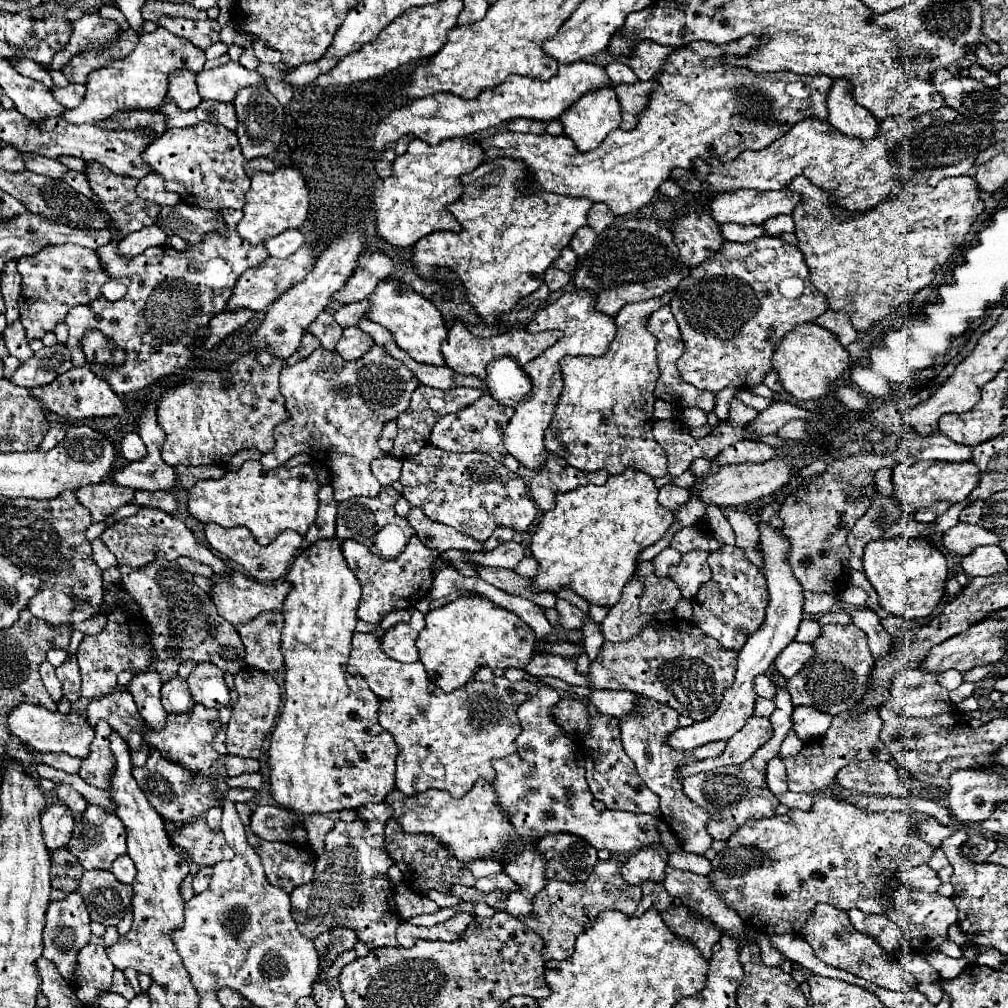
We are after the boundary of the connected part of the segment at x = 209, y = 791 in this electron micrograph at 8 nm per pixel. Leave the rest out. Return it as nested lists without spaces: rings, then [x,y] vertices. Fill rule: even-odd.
[[[153,750],[147,758],[145,766],[133,766],[133,778],[137,780],[139,788],[147,796],[149,804],[165,818],[171,822],[183,822],[189,824],[193,818],[203,816],[209,808],[219,804],[217,794],[213,792],[211,778],[203,774],[189,774],[189,770],[181,770],[181,766],[173,766],[173,762],[165,762],[157,750]]]

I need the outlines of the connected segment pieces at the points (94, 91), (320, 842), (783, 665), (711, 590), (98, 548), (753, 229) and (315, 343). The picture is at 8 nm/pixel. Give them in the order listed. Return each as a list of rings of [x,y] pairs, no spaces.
[[[157,28],[151,34],[141,34],[141,42],[137,48],[123,60],[113,62],[113,66],[95,70],[87,78],[87,94],[75,110],[67,110],[63,118],[75,124],[83,122],[97,122],[105,120],[109,114],[121,112],[121,110],[133,110],[133,108],[157,108],[161,106],[161,100],[165,98],[165,86],[167,78],[175,70],[191,70],[191,72],[201,72],[205,64],[205,52],[197,46],[193,46],[185,38],[177,38],[165,28]]]
[[[313,816],[309,818],[309,828],[307,828],[307,834],[309,834],[309,844],[313,848],[313,852],[317,856],[323,854],[323,846],[325,846],[325,834],[333,828],[333,818],[329,816]]]
[[[791,642],[777,658],[775,658],[775,670],[783,676],[783,678],[791,678],[793,674],[797,674],[797,670],[801,670],[801,666],[813,656],[813,648],[811,644],[801,644],[801,642]]]
[[[721,546],[709,554],[707,564],[711,566],[711,580],[701,586],[701,592],[693,602],[693,622],[711,638],[719,640],[725,648],[741,650],[743,642],[761,626],[765,608],[769,604],[769,592],[765,576],[749,564],[745,554],[735,546]]]
[[[99,538],[93,540],[91,546],[93,546],[93,558],[95,558],[95,562],[97,562],[97,566],[101,570],[109,570],[109,568],[118,565],[116,557],[106,546],[101,546],[101,540]]]
[[[727,222],[721,226],[721,234],[725,236],[725,240],[731,240],[731,242],[749,242],[749,240],[755,240],[759,236],[765,236],[765,230],[759,224],[743,226],[743,224]]]
[[[305,332],[303,334],[303,338],[301,338],[301,344],[299,344],[299,348],[297,348],[297,352],[295,354],[291,354],[287,360],[285,360],[285,364],[295,364],[295,362],[299,362],[299,360],[303,360],[303,358],[307,358],[313,350],[317,350],[321,346],[321,342],[313,336],[313,334],[309,334],[309,332]]]

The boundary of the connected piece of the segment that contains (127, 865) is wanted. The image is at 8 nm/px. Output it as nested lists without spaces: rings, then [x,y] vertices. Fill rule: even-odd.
[[[123,854],[123,856],[119,856],[115,862],[113,862],[113,868],[111,868],[111,872],[115,874],[115,878],[119,880],[119,882],[123,882],[123,884],[131,884],[133,880],[135,880],[135,864],[133,864],[133,860],[127,856],[127,854]]]

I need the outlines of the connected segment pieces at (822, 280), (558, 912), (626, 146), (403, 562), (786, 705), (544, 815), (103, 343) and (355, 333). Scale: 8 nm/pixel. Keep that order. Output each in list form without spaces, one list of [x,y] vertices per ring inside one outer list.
[[[957,176],[945,178],[935,188],[931,186],[909,186],[899,196],[881,202],[879,208],[873,208],[873,216],[857,216],[851,220],[837,220],[829,210],[829,194],[817,190],[805,178],[795,178],[791,190],[797,190],[803,200],[797,210],[793,210],[797,248],[803,252],[805,264],[809,268],[809,278],[813,286],[825,294],[829,308],[849,314],[855,330],[869,330],[877,320],[891,314],[903,302],[911,300],[921,288],[929,286],[935,278],[935,270],[945,264],[953,250],[963,242],[971,224],[983,214],[985,204],[979,200],[979,190],[973,178]]]
[[[615,858],[605,860],[605,862],[599,860],[595,864],[595,870],[589,874],[589,878],[585,882],[567,884],[567,882],[549,880],[545,884],[545,888],[535,894],[533,912],[527,918],[519,916],[519,920],[523,920],[525,926],[529,926],[533,932],[537,932],[545,940],[545,948],[543,948],[545,962],[569,958],[575,950],[577,934],[583,930],[585,924],[593,922],[603,910],[617,910],[627,916],[631,916],[635,912],[637,902],[641,900],[641,888],[629,886],[621,878],[621,872],[619,872],[621,866],[623,866],[623,862],[619,862]]]
[[[745,36],[729,46],[709,46],[709,42],[691,42],[687,44],[685,48],[679,48],[679,50],[673,50],[673,54],[669,54],[663,62],[663,68],[661,68],[661,74],[657,74],[653,78],[653,82],[657,84],[657,88],[653,88],[653,92],[649,94],[649,102],[645,106],[645,110],[639,114],[639,124],[631,130],[631,132],[625,132],[621,128],[609,132],[609,136],[605,138],[605,142],[601,146],[597,146],[595,150],[591,152],[577,152],[575,146],[571,144],[571,140],[567,136],[535,136],[535,134],[517,134],[517,132],[503,132],[503,134],[495,134],[495,136],[489,136],[485,140],[479,140],[479,146],[483,148],[483,164],[489,164],[493,162],[495,158],[513,158],[513,160],[521,160],[525,164],[525,172],[527,172],[527,178],[533,182],[533,188],[539,188],[539,190],[545,190],[545,192],[555,192],[555,194],[563,194],[563,196],[573,196],[573,198],[589,198],[593,202],[605,202],[609,206],[609,210],[619,216],[619,214],[629,214],[629,212],[635,212],[639,208],[643,208],[645,204],[649,204],[653,200],[653,196],[657,194],[657,188],[661,182],[669,180],[669,174],[673,168],[693,168],[693,160],[695,158],[717,158],[719,162],[727,162],[727,160],[733,160],[737,154],[741,154],[743,150],[763,150],[767,148],[771,142],[775,142],[777,138],[781,138],[781,134],[785,134],[795,122],[803,120],[803,118],[817,118],[817,120],[827,120],[827,110],[825,110],[825,94],[829,92],[829,86],[833,84],[831,78],[825,78],[825,74],[821,76],[805,76],[805,74],[793,74],[793,72],[767,72],[767,74],[757,74],[753,70],[745,70],[745,68],[739,68],[739,66],[713,66],[713,68],[705,68],[701,66],[701,62],[705,58],[717,58],[721,54],[737,54],[737,56],[743,56],[747,54],[753,46],[757,46],[757,38],[753,36]]]
[[[413,536],[407,542],[407,548],[403,550],[401,556],[395,560],[381,560],[375,554],[369,552],[365,544],[359,544],[355,540],[345,540],[343,542],[343,554],[349,564],[349,568],[355,572],[363,586],[363,596],[361,604],[357,608],[357,618],[365,620],[369,624],[379,624],[383,614],[391,610],[409,610],[413,608],[421,598],[429,594],[433,576],[431,576],[431,562],[437,558],[437,550],[431,550],[421,544],[417,536]]]
[[[779,686],[777,696],[775,696],[775,712],[771,714],[771,724],[773,724],[773,738],[769,742],[765,742],[761,746],[761,750],[757,750],[747,762],[739,764],[739,766],[725,766],[721,770],[713,770],[713,772],[701,772],[695,776],[689,776],[683,780],[683,792],[693,800],[699,802],[699,806],[703,806],[709,816],[711,822],[707,826],[709,834],[713,836],[713,840],[727,840],[731,834],[735,834],[747,820],[755,820],[755,818],[769,818],[775,816],[775,808],[779,806],[777,798],[773,796],[773,792],[767,788],[765,782],[765,768],[767,762],[779,756],[779,746],[785,738],[785,734],[793,728],[791,722],[791,712],[793,712],[793,704],[789,698],[789,692],[783,690]]]
[[[541,684],[537,696],[529,698],[517,710],[521,724],[521,734],[515,740],[517,754],[493,762],[495,802],[513,824],[521,846],[525,848],[529,842],[537,842],[547,834],[573,834],[587,840],[593,848],[605,848],[609,852],[633,852],[643,846],[657,844],[657,816],[609,809],[599,812],[595,809],[593,794],[585,782],[583,760],[575,750],[575,742],[569,742],[563,730],[551,722],[551,706],[557,704],[557,700],[559,694]]]
[[[91,330],[89,336],[83,338],[83,352],[91,362],[99,364],[121,364],[125,360],[125,352],[111,346],[107,338],[101,338],[101,334],[97,334],[97,330]]]
[[[351,326],[351,328],[343,330],[341,340],[337,342],[335,350],[345,360],[357,360],[357,358],[361,358],[361,354],[365,354],[369,350],[371,344],[373,344],[373,338],[369,338],[369,334],[365,334],[359,326]]]

